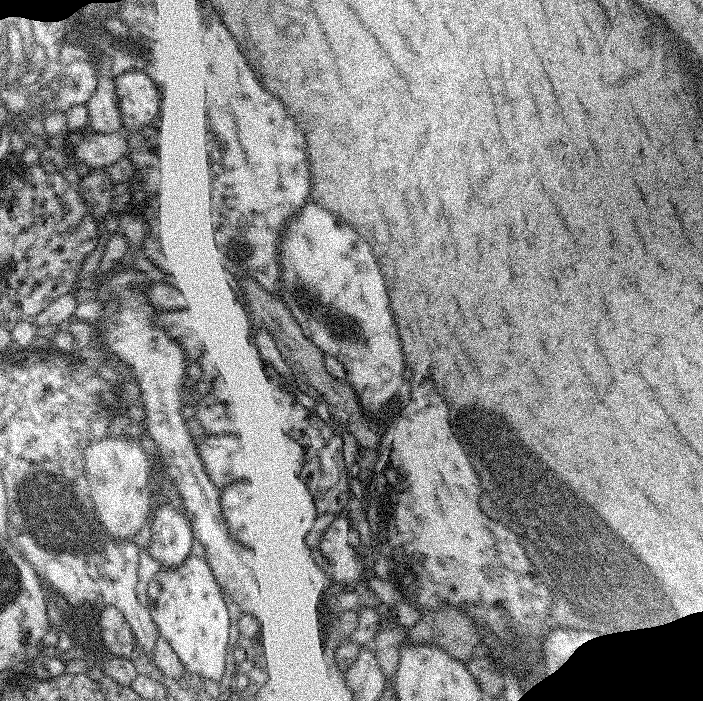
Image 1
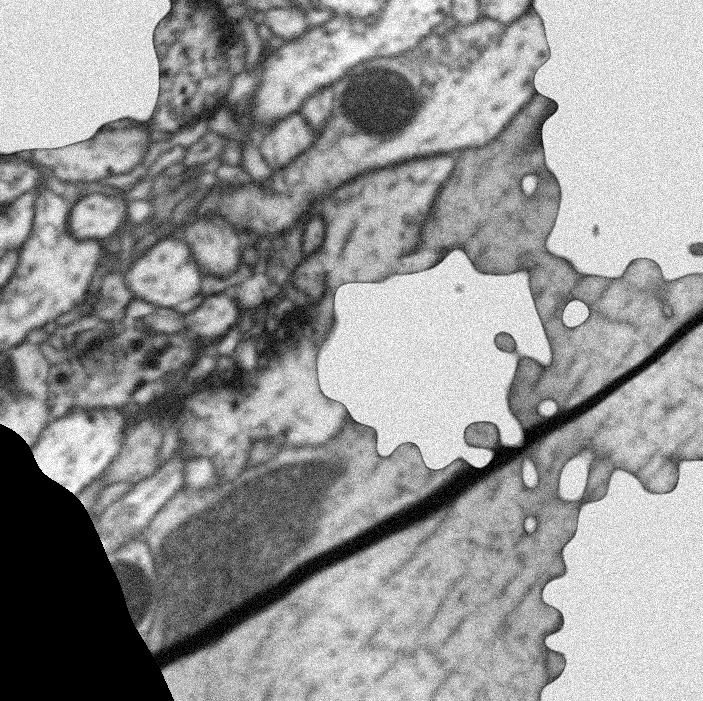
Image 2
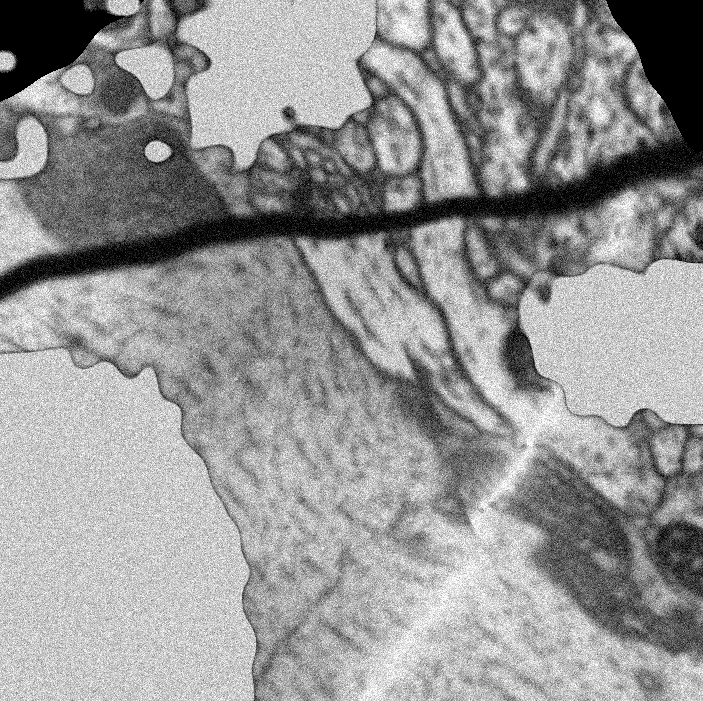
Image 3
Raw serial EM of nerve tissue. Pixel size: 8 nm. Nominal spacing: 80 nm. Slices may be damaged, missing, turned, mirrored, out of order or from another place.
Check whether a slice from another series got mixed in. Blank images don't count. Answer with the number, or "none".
none

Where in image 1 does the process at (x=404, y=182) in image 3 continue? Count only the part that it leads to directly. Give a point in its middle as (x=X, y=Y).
(x=229, y=457)

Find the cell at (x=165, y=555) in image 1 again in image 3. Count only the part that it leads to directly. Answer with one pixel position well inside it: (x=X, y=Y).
(x=454, y=47)

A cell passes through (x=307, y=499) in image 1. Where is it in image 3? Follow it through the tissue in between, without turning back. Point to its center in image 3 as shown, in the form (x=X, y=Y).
(x=395, y=141)

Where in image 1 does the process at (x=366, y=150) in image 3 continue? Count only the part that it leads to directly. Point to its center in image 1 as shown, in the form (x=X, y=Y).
(x=335, y=543)

